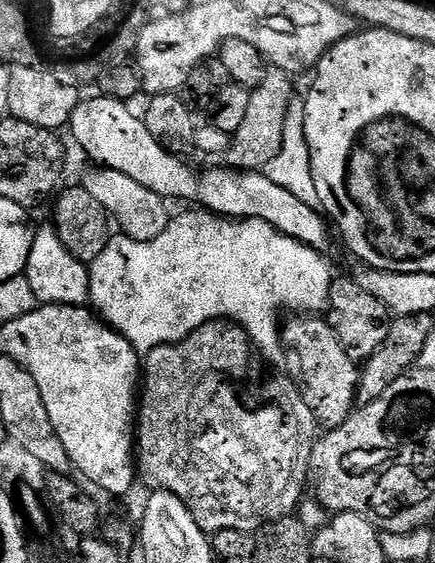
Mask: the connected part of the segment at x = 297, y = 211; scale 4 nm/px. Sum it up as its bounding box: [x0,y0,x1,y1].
[69,97,332,252]

